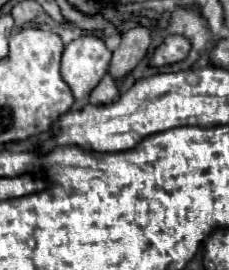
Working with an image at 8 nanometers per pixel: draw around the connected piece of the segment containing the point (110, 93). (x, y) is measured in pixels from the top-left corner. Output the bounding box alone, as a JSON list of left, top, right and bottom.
[89,75,119,105]

